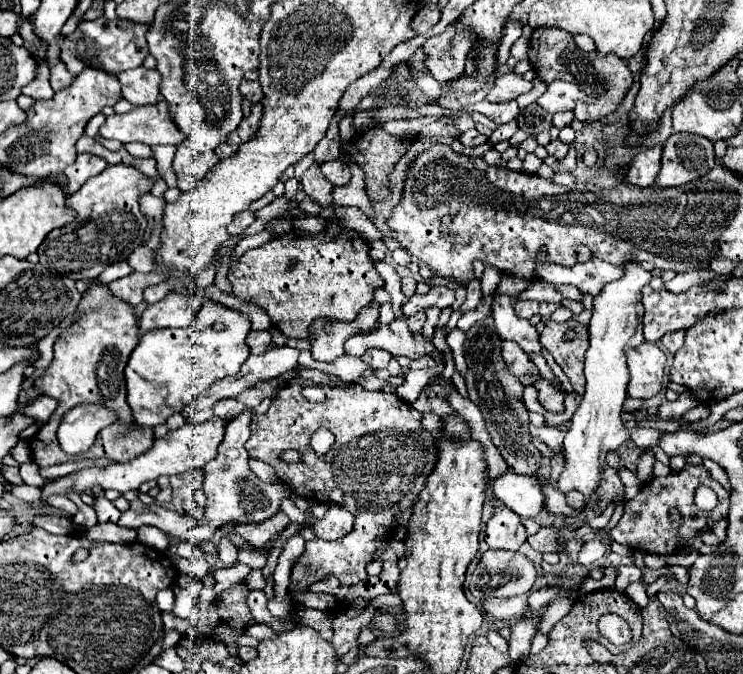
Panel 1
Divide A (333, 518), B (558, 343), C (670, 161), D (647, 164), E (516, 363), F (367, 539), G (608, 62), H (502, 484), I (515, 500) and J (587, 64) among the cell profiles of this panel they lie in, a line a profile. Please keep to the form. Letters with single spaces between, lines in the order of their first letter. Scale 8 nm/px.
A
B
C
D
E
F
G J
H I

